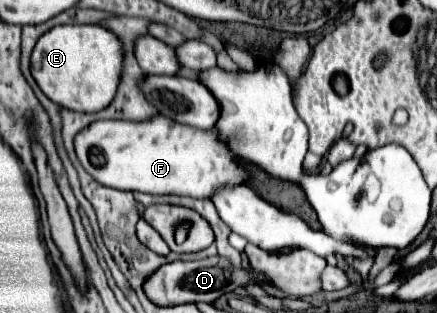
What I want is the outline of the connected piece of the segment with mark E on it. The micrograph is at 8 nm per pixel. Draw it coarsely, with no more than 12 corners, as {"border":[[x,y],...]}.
{"border":[[101,24],[45,32],[31,74],[55,104],[99,112],[123,44]]}

